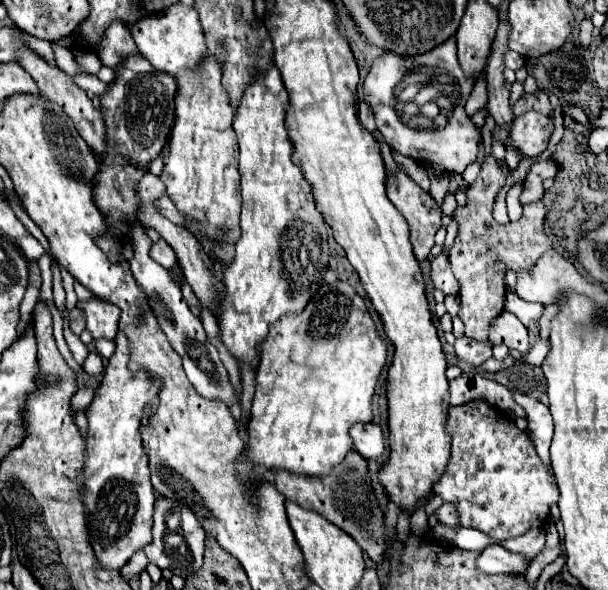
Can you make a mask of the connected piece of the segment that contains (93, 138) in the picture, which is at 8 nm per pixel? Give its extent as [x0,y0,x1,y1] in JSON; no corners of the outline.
[17,46,107,152]

